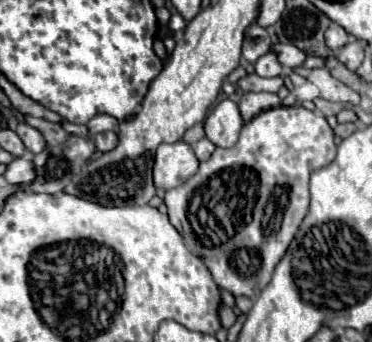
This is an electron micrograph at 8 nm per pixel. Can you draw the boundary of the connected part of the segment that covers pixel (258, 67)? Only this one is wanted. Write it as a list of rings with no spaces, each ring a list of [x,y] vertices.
[[[269,50],[265,56],[261,56],[255,62],[255,74],[259,76],[281,76],[283,74],[283,66],[277,60],[277,54],[273,50]]]

